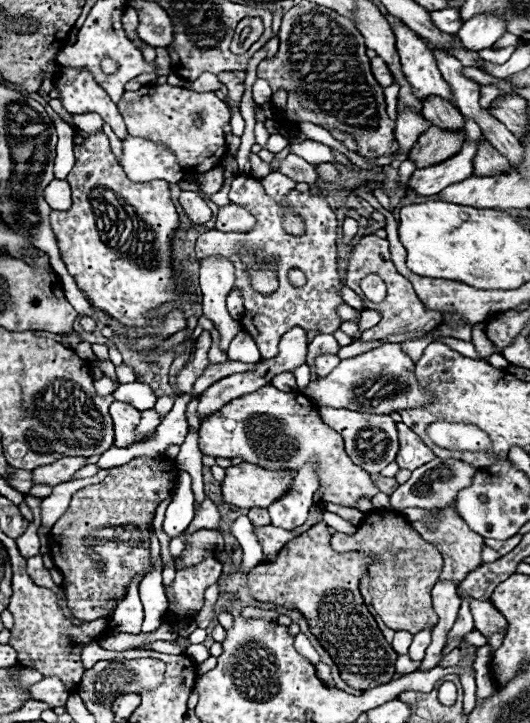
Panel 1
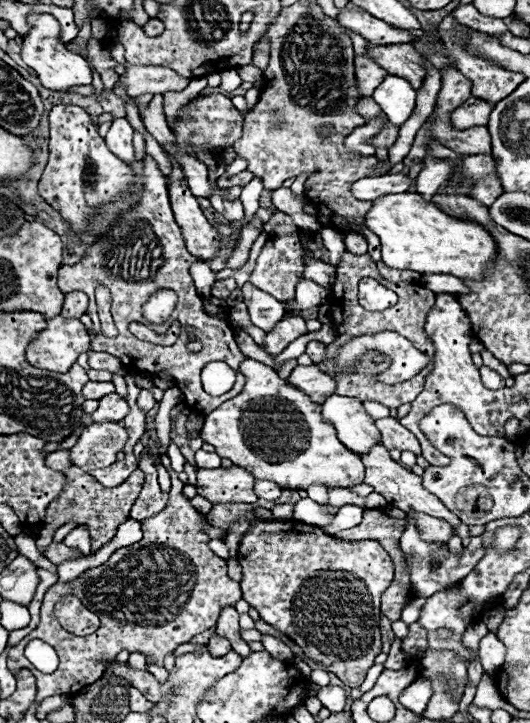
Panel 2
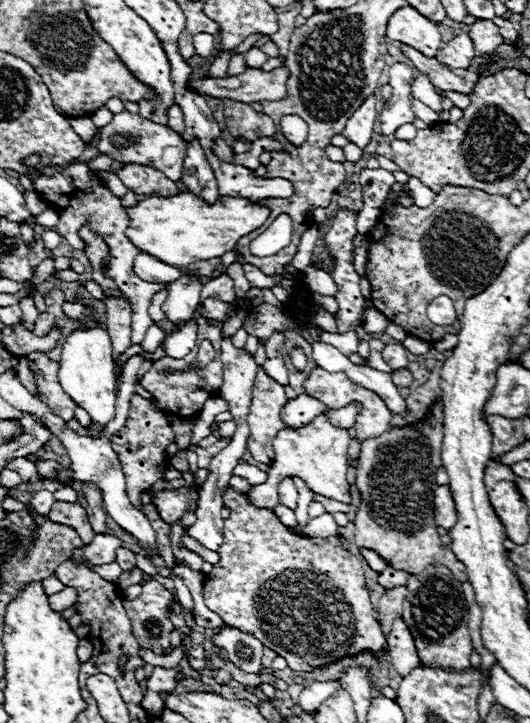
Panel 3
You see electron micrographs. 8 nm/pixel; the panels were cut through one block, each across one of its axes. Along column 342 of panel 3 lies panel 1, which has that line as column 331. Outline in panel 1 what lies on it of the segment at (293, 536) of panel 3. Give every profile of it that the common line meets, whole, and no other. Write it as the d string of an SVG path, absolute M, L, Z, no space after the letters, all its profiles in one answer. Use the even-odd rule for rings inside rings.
M316 524L306 534L290 540L272 564L262 562L248 574L250 594L256 600L298 610L308 620L312 634L340 668L342 680L356 690L390 682L396 674L394 664L398 658L358 592L358 582L370 562L362 552L334 552L330 548L328 526Z

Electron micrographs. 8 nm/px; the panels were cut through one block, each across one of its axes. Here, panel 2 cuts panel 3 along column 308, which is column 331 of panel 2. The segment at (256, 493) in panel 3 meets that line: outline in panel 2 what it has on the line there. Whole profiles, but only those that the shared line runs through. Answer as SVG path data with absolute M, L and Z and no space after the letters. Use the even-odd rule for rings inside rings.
M244 360L240 364L240 372L248 378L244 390L204 416L204 432L200 434L204 444L212 444L218 456L230 458L234 464L242 464L242 468L250 468L254 478L274 480L288 490L306 490L312 484L322 484L326 488L352 488L364 482L364 462L336 438L336 428L322 420L322 406L314 404L304 392L256 360Z

